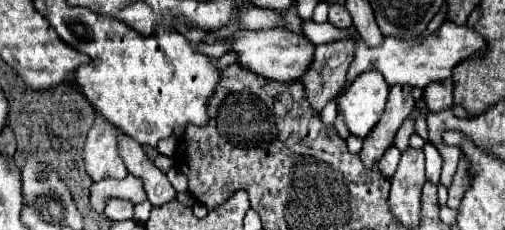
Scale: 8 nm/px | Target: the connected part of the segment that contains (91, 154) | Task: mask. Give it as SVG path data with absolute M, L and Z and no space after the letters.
M97 116L83 146L85 170L93 182L105 178L125 178L127 170L117 152L115 126L103 116Z

